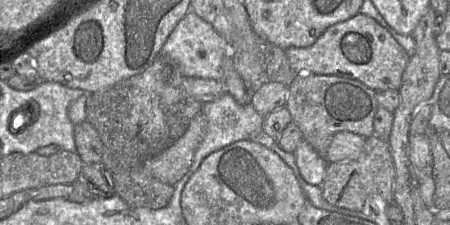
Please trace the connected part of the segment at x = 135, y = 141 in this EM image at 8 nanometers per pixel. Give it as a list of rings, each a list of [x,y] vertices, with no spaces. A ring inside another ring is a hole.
[[[158,56],[142,72],[88,95],[86,121],[96,129],[102,142],[101,163],[112,176],[114,194],[132,208],[161,209],[167,206],[173,195],[174,187],[147,173],[143,169],[143,162],[177,141],[185,133],[193,117],[202,112],[203,103],[185,92],[183,80],[184,76],[174,61]]]

